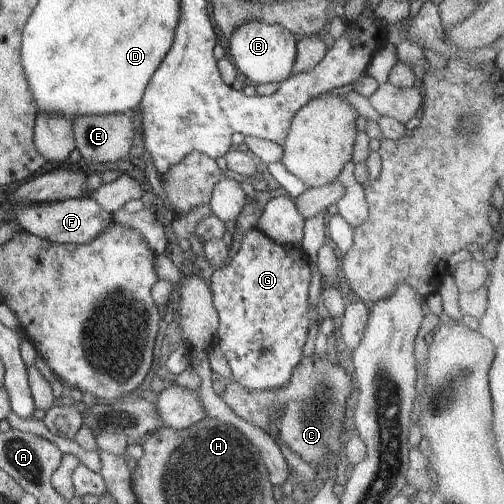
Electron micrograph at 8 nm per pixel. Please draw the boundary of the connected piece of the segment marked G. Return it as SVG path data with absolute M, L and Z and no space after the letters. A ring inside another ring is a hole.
M257 227L250 229L237 242L231 261L210 276L210 292L219 316L217 345L230 366L234 383L248 390L274 390L289 384L292 370L300 364L308 340L310 276L307 252L294 246L282 246Z

